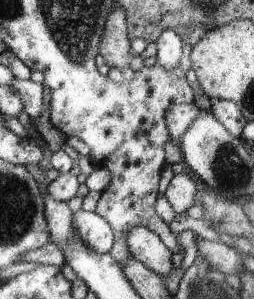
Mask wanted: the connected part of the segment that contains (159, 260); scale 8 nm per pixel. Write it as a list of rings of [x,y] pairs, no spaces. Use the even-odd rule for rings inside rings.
[[[136,225],[128,229],[126,243],[129,254],[144,263],[151,271],[166,277],[172,271],[172,251],[162,243],[160,237],[144,227]]]

